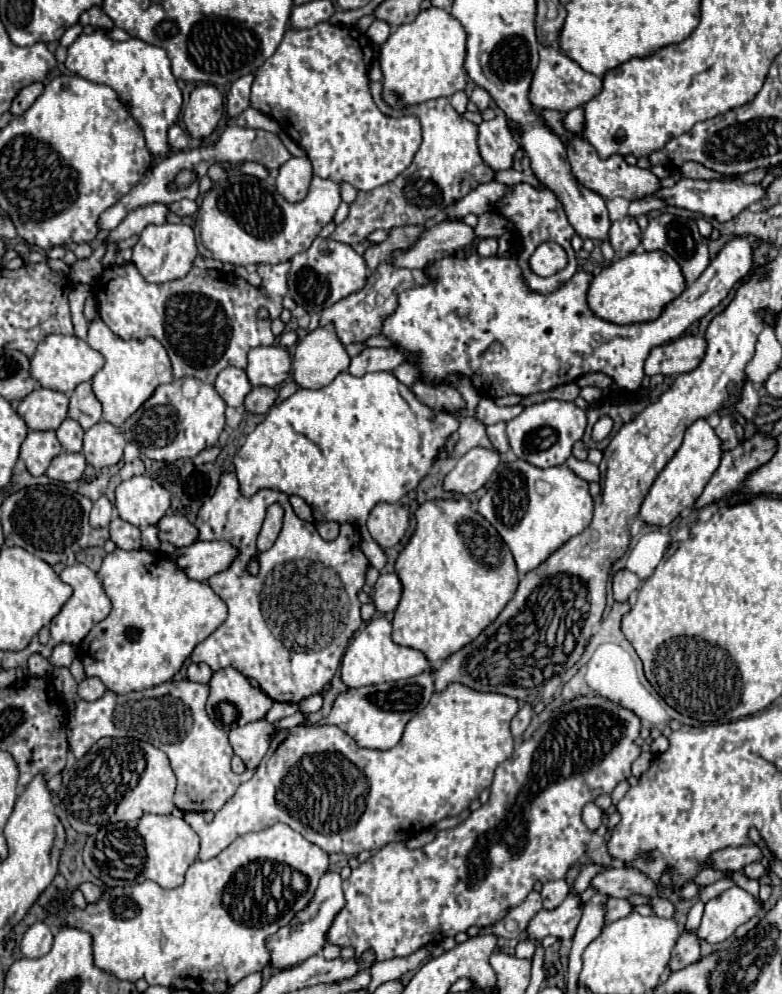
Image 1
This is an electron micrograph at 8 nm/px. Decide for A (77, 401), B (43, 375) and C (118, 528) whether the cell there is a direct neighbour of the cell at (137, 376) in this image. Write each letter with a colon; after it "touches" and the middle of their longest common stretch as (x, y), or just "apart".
A: touches (97, 399)
B: touches (100, 354)
C: apart

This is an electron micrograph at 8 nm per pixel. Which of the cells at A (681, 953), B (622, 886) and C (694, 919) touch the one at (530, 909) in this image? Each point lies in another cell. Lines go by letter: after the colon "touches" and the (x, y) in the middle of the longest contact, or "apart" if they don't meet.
A: apart
B: apart
C: apart

